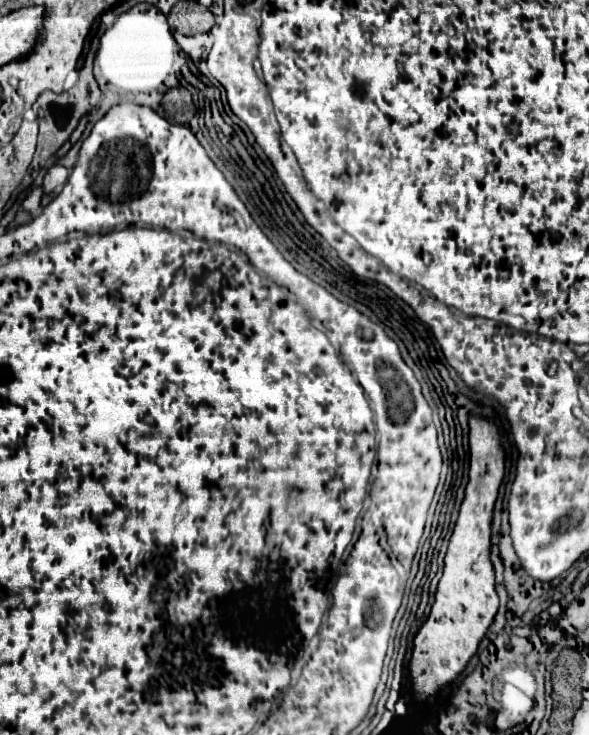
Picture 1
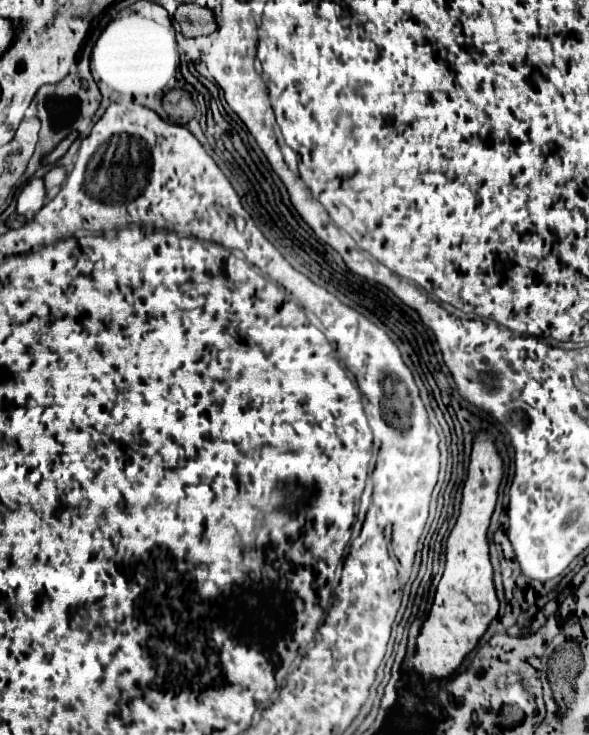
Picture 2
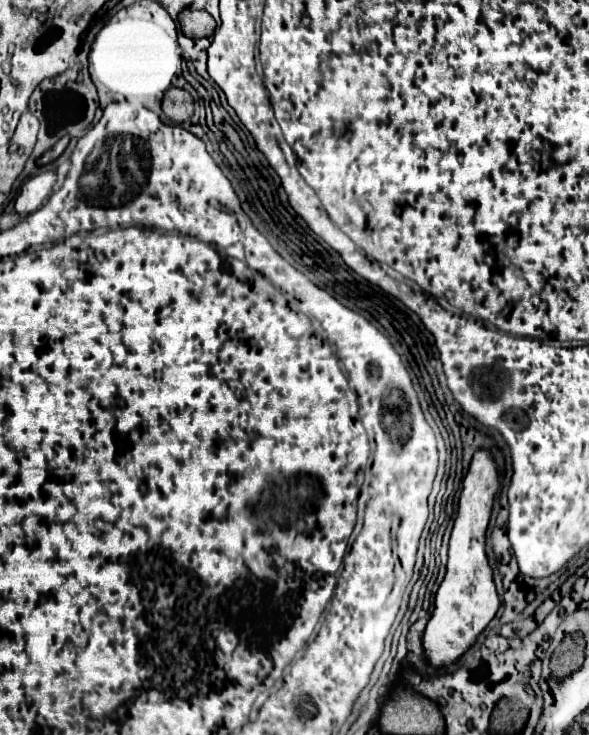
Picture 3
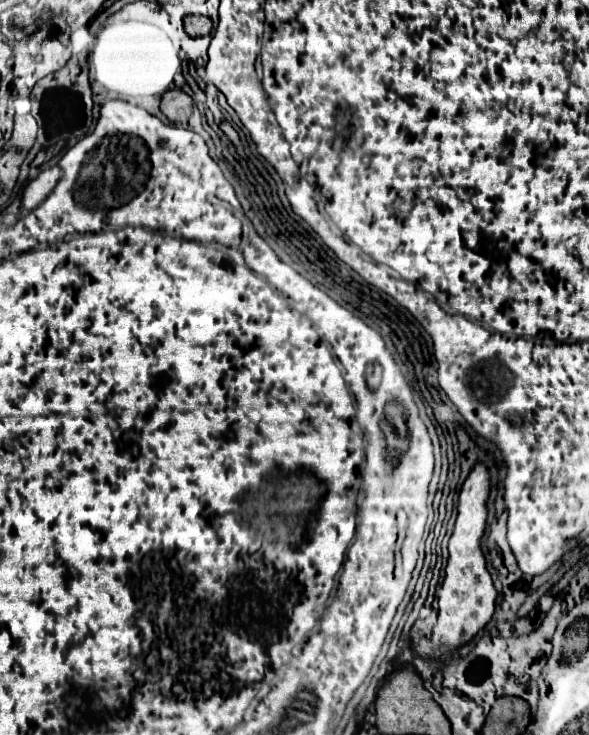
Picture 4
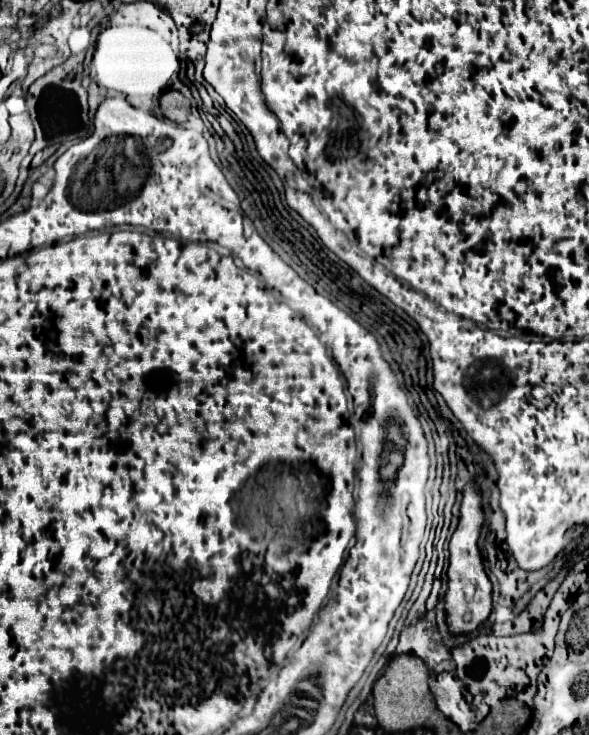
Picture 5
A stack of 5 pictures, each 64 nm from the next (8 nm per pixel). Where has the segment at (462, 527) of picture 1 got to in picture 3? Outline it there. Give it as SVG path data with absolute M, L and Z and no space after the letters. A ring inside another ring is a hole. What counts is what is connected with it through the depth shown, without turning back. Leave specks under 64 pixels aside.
M484 450L476 452L470 470L462 482L462 494L458 502L458 516L450 536L450 552L446 576L436 592L436 608L422 636L422 644L428 660L434 666L446 666L462 656L478 638L478 634L494 618L500 600L492 582L492 568L486 558L486 528L492 512L492 500L498 490L498 468L492 456Z

